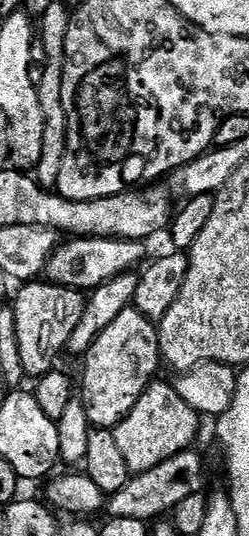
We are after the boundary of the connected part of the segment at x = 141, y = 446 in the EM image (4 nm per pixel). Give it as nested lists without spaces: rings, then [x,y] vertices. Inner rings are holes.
[[[154,381],[149,388],[135,401],[135,409],[123,417],[118,427],[112,428],[115,442],[123,452],[123,461],[127,461],[130,472],[155,469],[167,457],[175,457],[175,453],[190,450],[194,446],[193,438],[197,435],[199,416],[183,397],[179,397],[176,386],[172,382]]]

